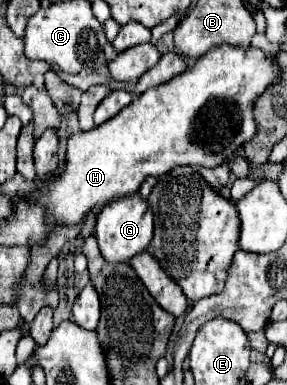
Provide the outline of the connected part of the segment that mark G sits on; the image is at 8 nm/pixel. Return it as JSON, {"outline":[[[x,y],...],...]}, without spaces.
{"outline":[[[132,194],[132,198],[110,202],[96,218],[94,236],[106,262],[112,262],[114,266],[130,262],[130,258],[144,252],[152,240],[152,210],[148,208],[148,202],[142,200],[138,194]]]}

